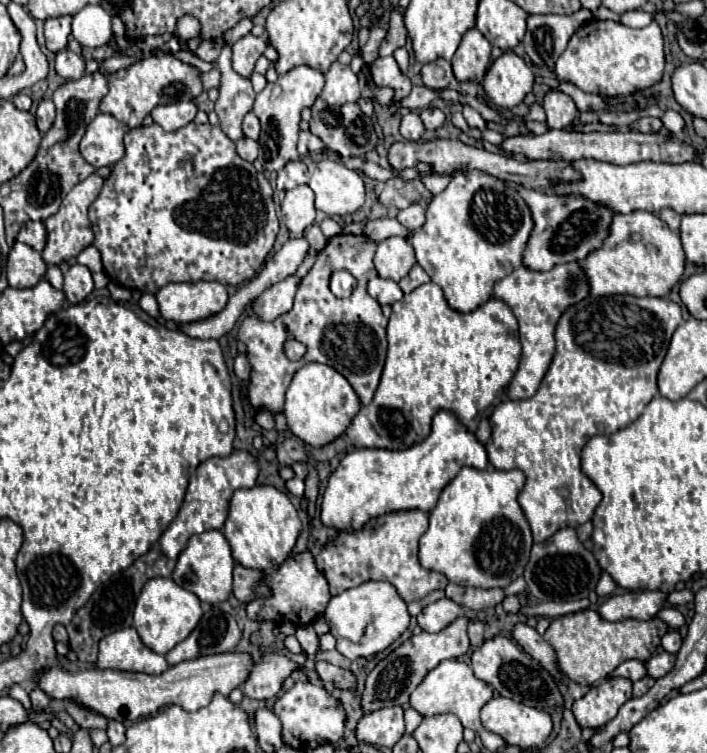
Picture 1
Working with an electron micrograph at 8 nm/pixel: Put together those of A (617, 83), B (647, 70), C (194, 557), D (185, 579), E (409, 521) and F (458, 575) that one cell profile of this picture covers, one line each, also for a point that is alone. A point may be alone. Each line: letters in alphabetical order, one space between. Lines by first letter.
A B
C D
E
F

